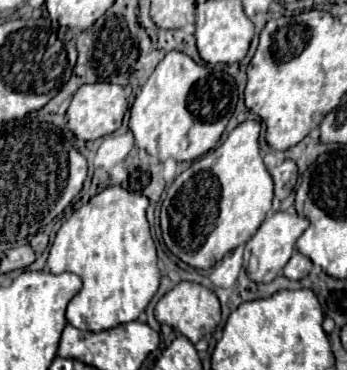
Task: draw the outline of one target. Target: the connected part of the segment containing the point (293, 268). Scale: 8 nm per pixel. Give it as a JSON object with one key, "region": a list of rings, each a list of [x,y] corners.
{"region":[[[294,251],[294,255],[290,257],[288,265],[284,267],[284,275],[288,279],[292,279],[292,281],[300,281],[310,273],[310,269],[312,269],[312,261],[306,255]]]}

